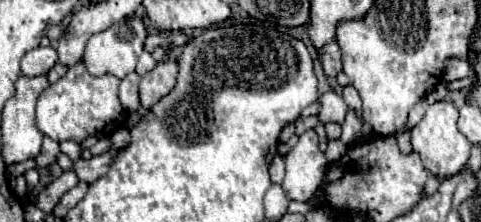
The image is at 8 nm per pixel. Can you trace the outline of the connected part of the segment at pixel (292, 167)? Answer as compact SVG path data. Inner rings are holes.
M306 130L298 144L284 156L286 178L282 182L282 190L286 192L288 200L308 202L322 184L328 158L318 144L318 134L314 130Z

